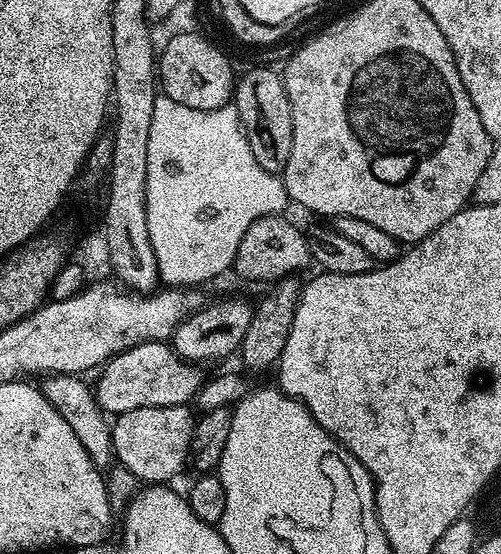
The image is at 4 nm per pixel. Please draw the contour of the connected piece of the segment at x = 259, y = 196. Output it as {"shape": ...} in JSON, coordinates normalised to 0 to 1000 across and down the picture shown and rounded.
{"shape":[[[317,171],[311,173],[305,193],[305,222],[297,229],[297,316],[293,318],[293,408],[297,410],[297,439],[305,446],[305,460],[313,468],[317,505],[333,518],[405,518],[411,507],[437,500],[445,491],[459,487],[469,475],[473,446],[481,446],[481,431],[489,431],[489,417],[513,403],[523,392],[547,392],[567,383],[565,375],[577,370],[573,347],[565,336],[563,318],[529,309],[505,273],[497,267],[497,251],[485,235],[477,202],[467,188],[449,186],[425,200],[393,200],[369,193],[369,186],[345,186],[345,179]]]}

